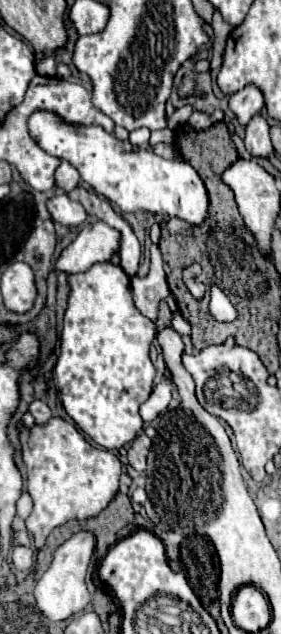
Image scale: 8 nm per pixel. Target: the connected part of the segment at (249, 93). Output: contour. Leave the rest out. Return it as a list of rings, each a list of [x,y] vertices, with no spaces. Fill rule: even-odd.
[[[246,86],[244,90],[236,92],[228,100],[228,108],[236,114],[238,122],[246,126],[254,114],[258,114],[264,108],[264,98],[262,92],[254,86]]]

